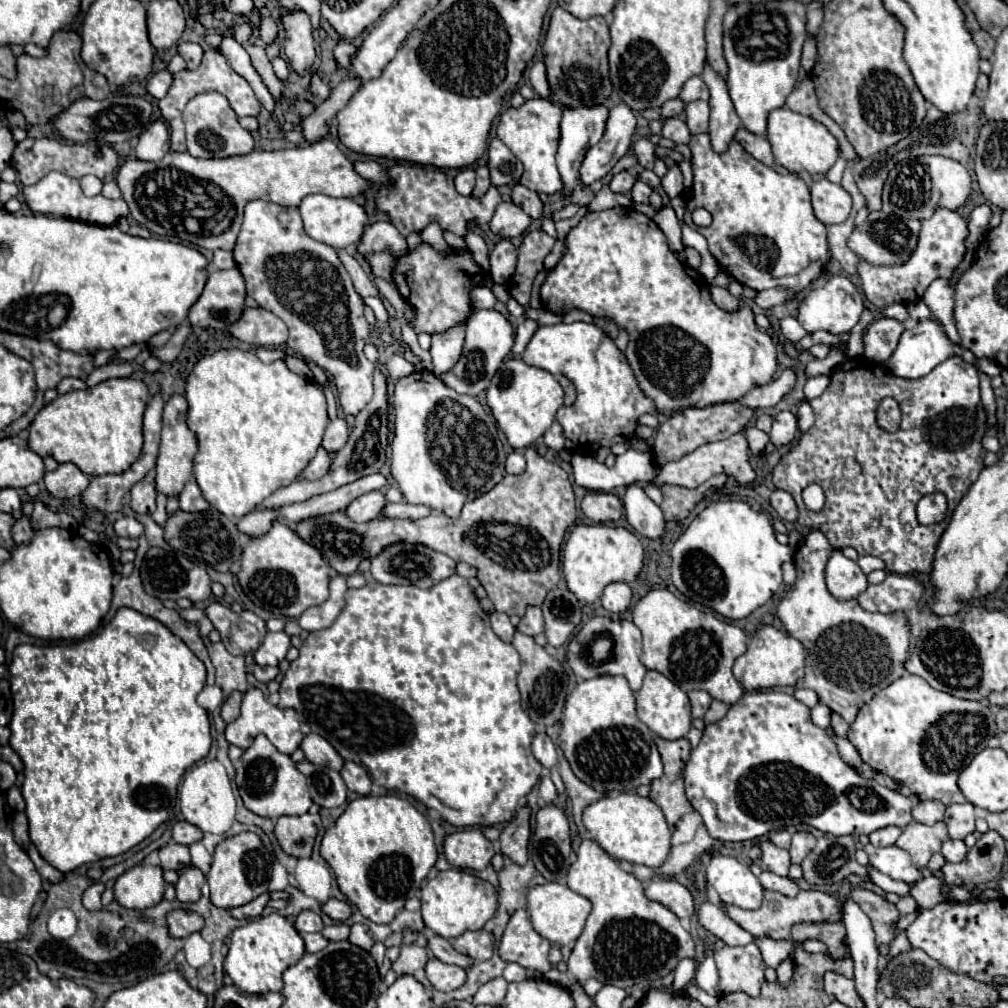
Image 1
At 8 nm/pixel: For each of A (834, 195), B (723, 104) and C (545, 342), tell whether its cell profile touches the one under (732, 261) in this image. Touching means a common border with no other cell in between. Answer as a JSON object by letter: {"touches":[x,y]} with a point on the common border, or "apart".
{"A":{"touches":[813,208]},"B":{"touches":[713,148]},"C":"apart"}

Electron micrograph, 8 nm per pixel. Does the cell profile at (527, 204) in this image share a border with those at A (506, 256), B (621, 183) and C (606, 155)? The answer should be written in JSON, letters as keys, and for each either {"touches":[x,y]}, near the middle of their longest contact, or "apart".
{"A":"apart","B":"apart","C":"apart"}

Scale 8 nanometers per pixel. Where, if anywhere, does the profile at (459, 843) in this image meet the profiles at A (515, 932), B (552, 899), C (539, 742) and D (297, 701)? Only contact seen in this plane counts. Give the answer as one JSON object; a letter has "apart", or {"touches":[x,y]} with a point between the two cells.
{"A":"apart","B":"apart","C":"apart","D":{"touches":[466,827]}}

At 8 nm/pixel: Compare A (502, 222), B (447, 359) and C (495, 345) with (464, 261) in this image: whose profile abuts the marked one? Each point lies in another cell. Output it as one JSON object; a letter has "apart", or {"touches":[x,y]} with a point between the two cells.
{"A":"apart","B":{"touches":[449,328]},"C":{"touches":[469,316]}}

